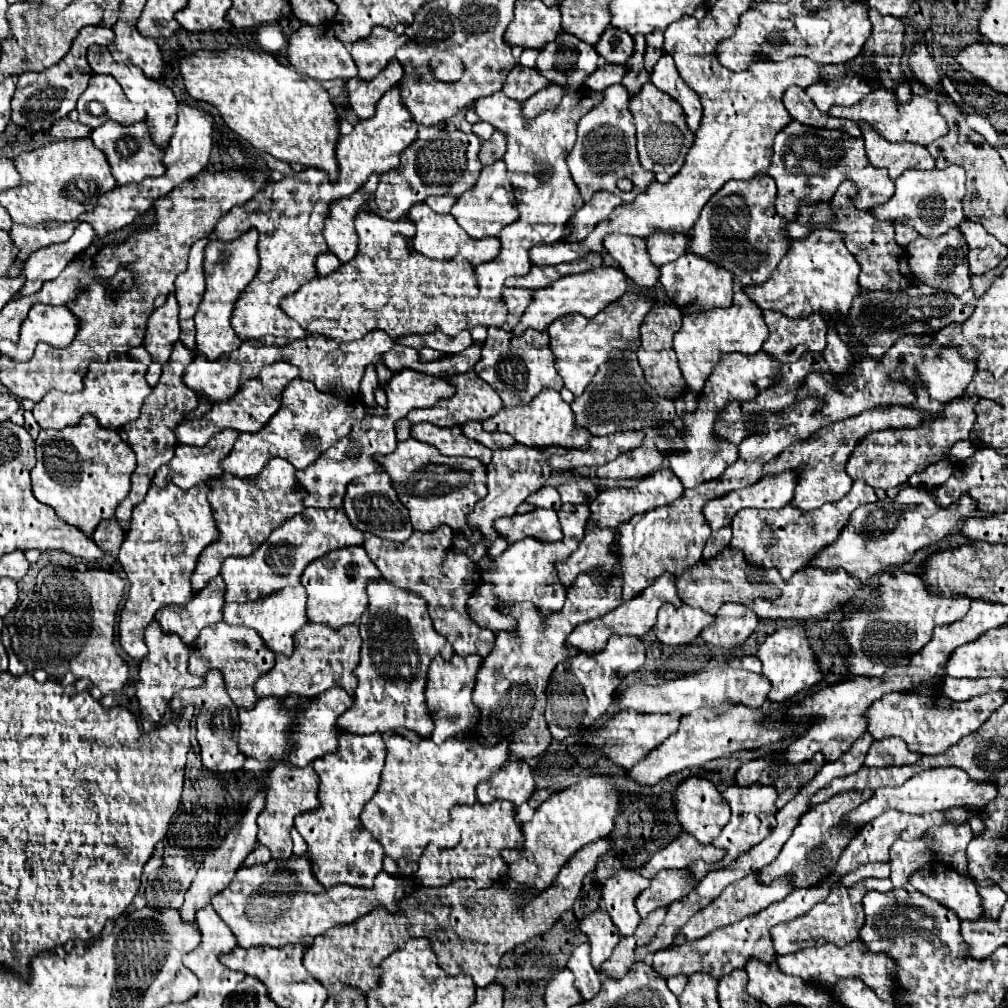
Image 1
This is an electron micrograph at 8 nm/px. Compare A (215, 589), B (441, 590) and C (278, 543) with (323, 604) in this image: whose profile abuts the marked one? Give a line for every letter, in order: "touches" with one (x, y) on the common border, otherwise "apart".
A: apart
B: touches (371, 560)
C: touches (323, 556)

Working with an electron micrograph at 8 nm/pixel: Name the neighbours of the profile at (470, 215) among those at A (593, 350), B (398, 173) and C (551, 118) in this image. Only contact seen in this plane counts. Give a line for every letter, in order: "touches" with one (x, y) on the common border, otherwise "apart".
A: apart
B: touches (471, 186)
C: touches (513, 197)

